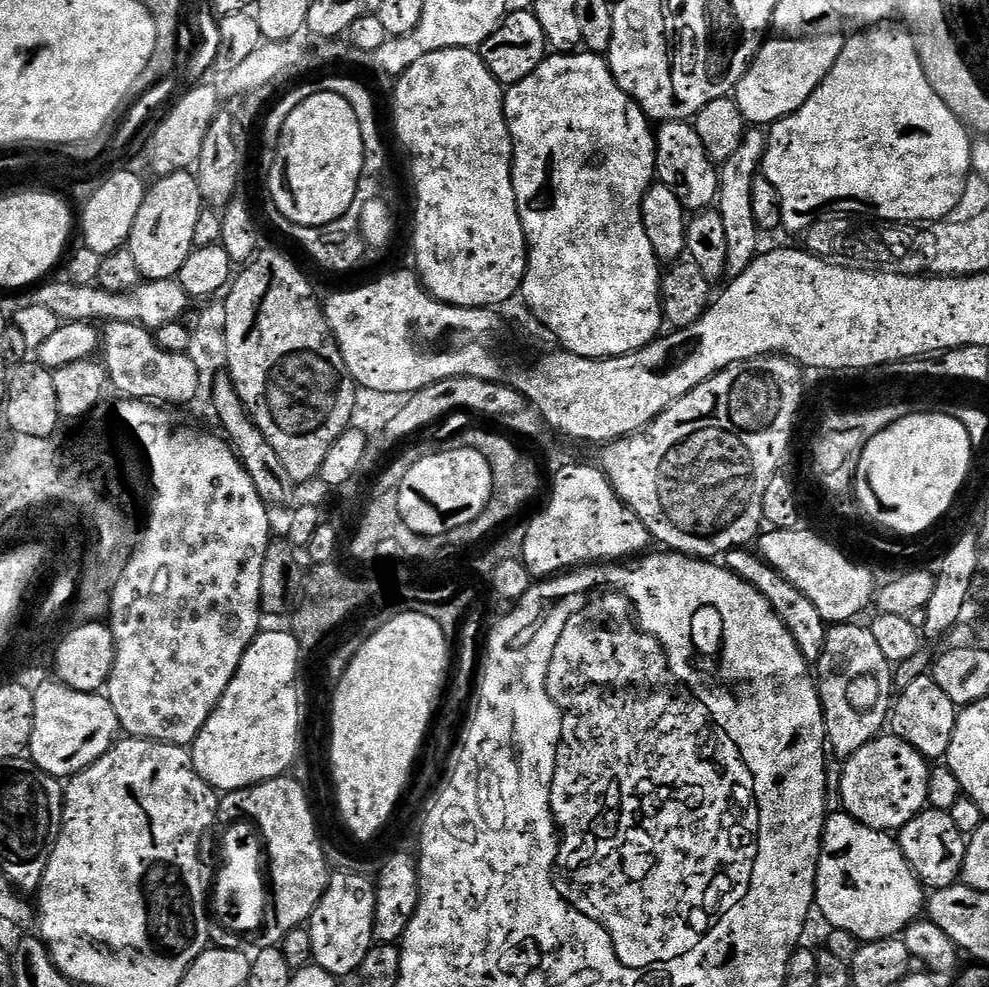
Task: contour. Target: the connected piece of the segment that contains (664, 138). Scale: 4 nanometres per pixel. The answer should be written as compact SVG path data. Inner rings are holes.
M665 120L655 129L656 137L656 180L670 186L678 194L684 211L695 214L717 203L720 194L720 174L717 165L706 154L702 138L698 138L695 127L683 120Z

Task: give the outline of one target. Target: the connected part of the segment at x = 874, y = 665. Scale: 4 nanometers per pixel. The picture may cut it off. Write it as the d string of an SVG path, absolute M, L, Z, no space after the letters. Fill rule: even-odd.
M848 621L842 624L834 624L828 628L827 636L824 639L824 646L823 652L819 656L818 660L816 661L816 681L817 681L817 688L819 690L820 696L820 704L824 708L824 726L825 726L825 737L829 747L832 748L835 754L839 757L840 760L845 760L854 755L862 746L866 744L866 742L873 740L883 731L883 724L887 723L890 709L892 705L892 697L894 694L894 687L893 687L893 667L889 663L888 659L884 654L882 654L882 650L878 647L878 642L874 639L874 634L872 632L871 627L867 625L860 626L858 622L851 622Z

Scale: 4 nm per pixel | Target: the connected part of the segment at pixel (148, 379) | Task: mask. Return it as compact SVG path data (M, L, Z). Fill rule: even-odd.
M108 322L102 328L102 360L108 369L111 387L129 400L188 404L197 399L198 367L183 352L167 352L156 343L155 335L140 324Z

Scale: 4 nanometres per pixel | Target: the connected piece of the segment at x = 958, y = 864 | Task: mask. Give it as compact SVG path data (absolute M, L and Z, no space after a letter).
M925 810L916 815L898 833L898 843L912 871L927 889L936 891L949 888L959 881L963 873L965 854L968 849L965 833L954 826L951 812Z

